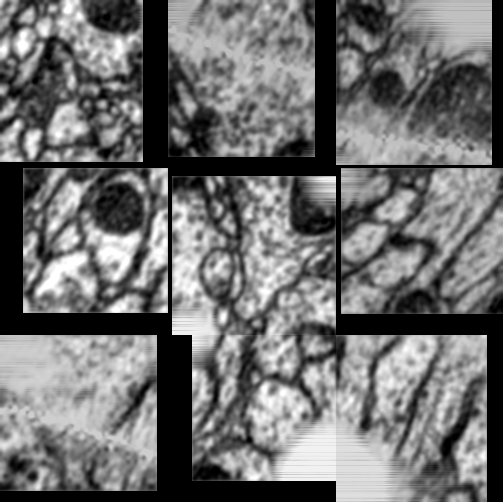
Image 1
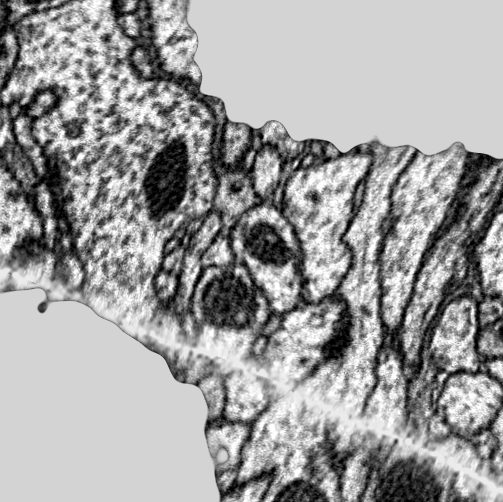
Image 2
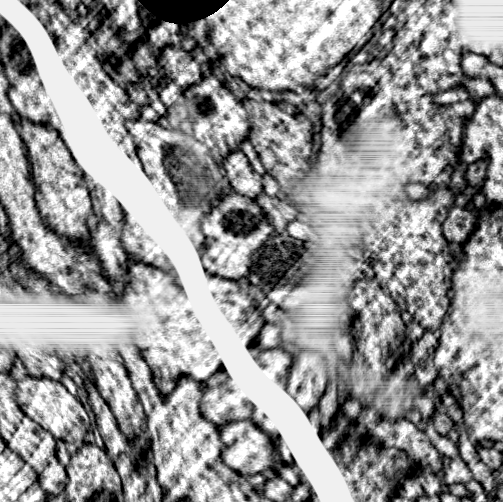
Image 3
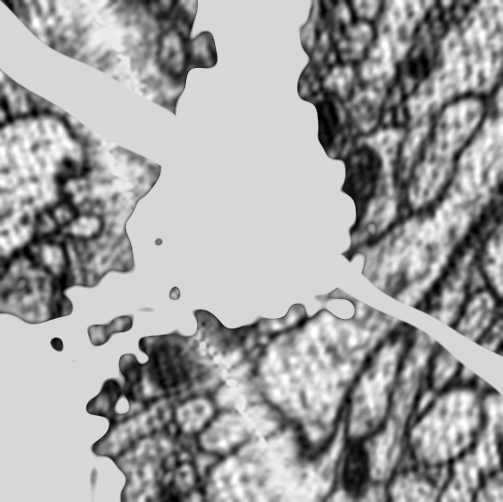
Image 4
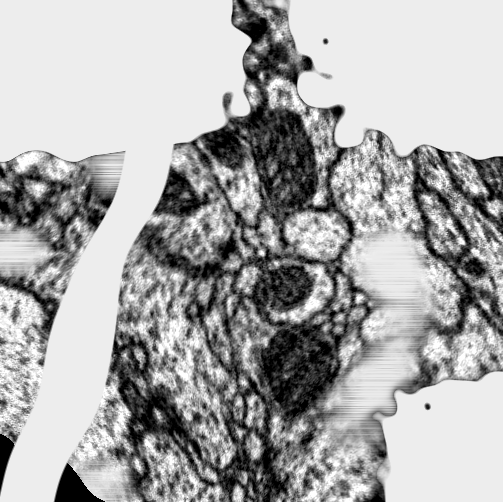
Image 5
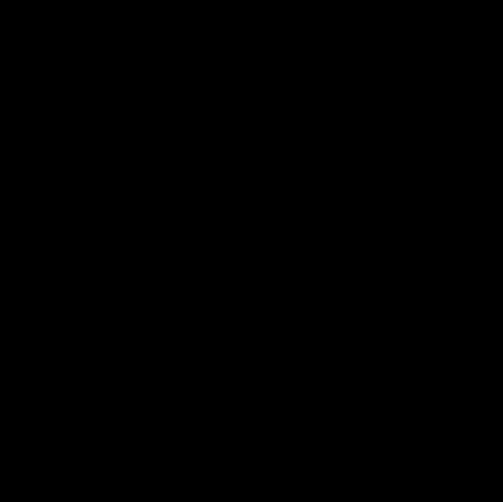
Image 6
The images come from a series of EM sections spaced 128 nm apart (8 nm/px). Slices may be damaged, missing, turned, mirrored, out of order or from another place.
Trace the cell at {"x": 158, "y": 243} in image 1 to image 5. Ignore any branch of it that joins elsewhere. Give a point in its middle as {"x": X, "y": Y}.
{"x": 296, "y": 144}

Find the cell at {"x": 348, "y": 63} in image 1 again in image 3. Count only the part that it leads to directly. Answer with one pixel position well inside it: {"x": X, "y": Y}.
{"x": 181, "y": 68}

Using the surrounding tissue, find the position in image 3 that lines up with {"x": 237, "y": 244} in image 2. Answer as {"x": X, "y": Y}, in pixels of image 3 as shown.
{"x": 275, "y": 224}

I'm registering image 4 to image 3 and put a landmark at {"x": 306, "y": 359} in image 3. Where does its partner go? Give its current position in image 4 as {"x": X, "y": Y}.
{"x": 199, "y": 393}

